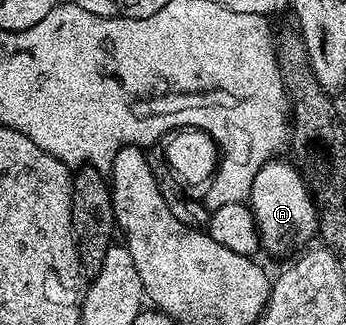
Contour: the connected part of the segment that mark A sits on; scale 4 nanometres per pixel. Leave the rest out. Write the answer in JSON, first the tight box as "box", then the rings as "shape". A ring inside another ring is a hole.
{"box":[247,159,318,253],"shape":[[[274,159],[268,161],[255,175],[255,183],[251,187],[247,198],[248,204],[252,208],[253,217],[256,221],[257,232],[260,234],[260,244],[273,253],[281,253],[284,249],[293,249],[296,245],[305,247],[314,240],[318,232],[318,206],[315,204],[314,194],[309,194],[309,189],[305,186],[305,181],[301,178],[301,173],[293,165],[281,161],[285,159]]]}

